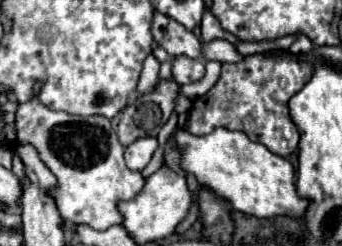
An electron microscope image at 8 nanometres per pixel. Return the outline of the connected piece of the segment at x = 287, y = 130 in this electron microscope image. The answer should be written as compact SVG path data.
M285 50L281 54L253 54L245 56L237 64L223 64L217 84L205 96L193 100L185 130L193 136L205 136L215 128L241 130L249 136L249 140L265 144L271 152L279 156L289 156L297 150L299 132L289 118L287 102L295 92L305 86L305 82L311 78L311 72L311 62L297 62L289 58Z

